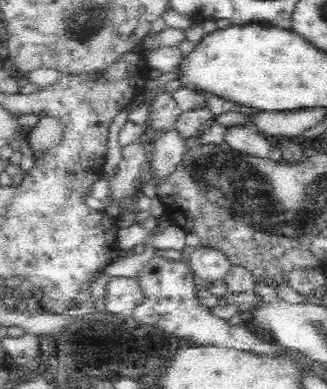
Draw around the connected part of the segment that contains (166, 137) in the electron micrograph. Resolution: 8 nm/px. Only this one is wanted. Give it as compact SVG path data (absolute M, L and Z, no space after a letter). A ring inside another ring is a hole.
M174 126L168 128L168 132L164 132L152 146L154 147L149 147L152 174L165 177L183 159L186 138L178 127Z

